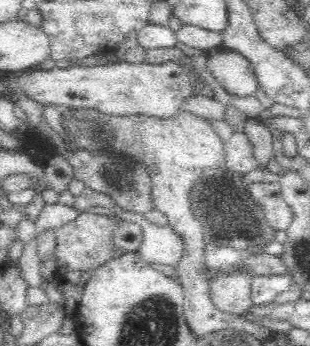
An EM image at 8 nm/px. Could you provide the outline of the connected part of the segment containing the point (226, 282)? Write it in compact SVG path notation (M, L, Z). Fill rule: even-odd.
M246 274L222 276L210 283L209 296L219 313L241 316L254 307L251 301L251 277Z

